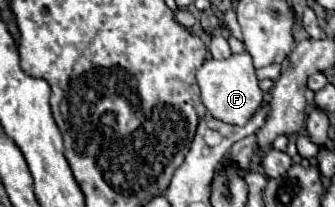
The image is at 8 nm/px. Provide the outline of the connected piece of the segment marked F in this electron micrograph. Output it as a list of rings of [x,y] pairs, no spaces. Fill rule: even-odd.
[[[244,53],[230,55],[228,59],[206,59],[204,65],[196,73],[198,87],[202,93],[202,103],[210,111],[214,119],[220,119],[230,125],[246,125],[250,117],[260,109],[262,105],[262,91],[258,87],[256,69],[252,65],[252,57]]]

